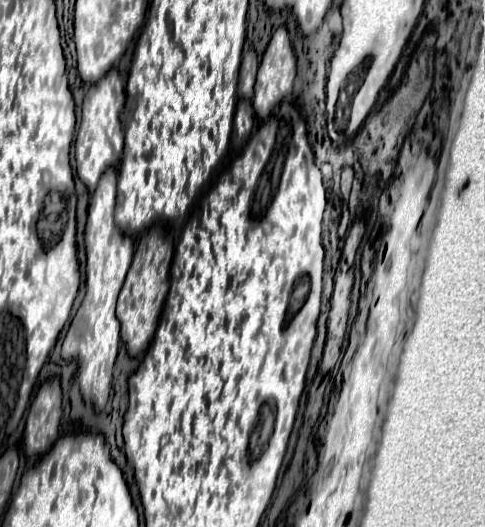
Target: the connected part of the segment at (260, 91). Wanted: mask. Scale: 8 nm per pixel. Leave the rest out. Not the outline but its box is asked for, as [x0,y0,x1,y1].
[254,27,296,121]

